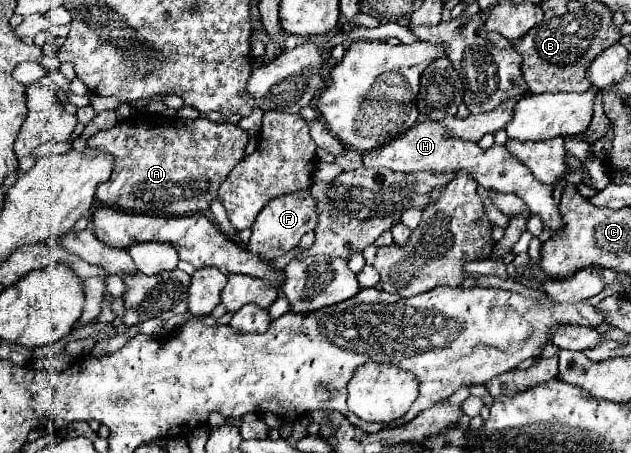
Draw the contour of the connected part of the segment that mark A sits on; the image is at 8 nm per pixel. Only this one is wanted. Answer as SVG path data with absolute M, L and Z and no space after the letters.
M147 117L137 121L119 121L119 125L95 133L87 145L95 149L105 149L115 157L115 169L111 173L111 179L107 183L101 183L97 187L97 201L109 207L117 207L123 211L133 213L149 213L149 215L193 215L193 213L205 213L211 205L211 201L217 199L217 191L225 177L231 173L231 169L245 157L247 147L247 131L243 131L239 125L233 123L213 123L209 121L209 141L203 131L203 121L207 119L195 119L195 121L183 121L179 117Z

